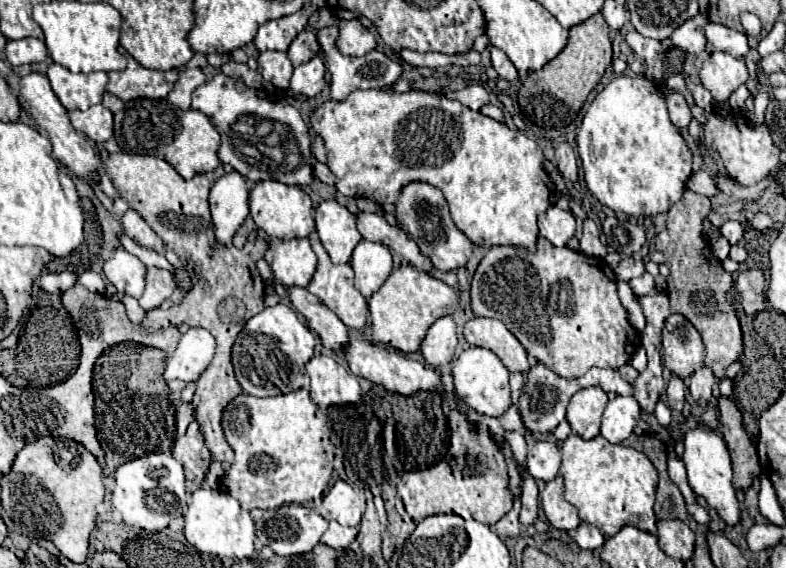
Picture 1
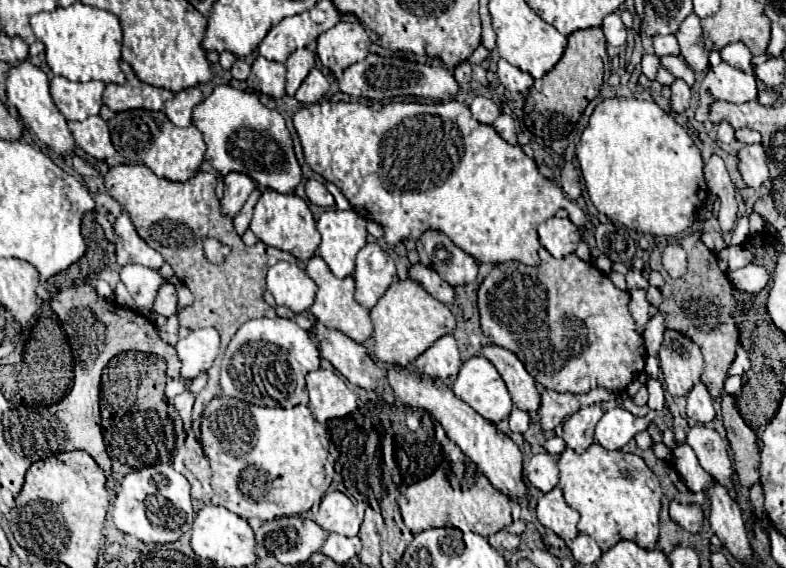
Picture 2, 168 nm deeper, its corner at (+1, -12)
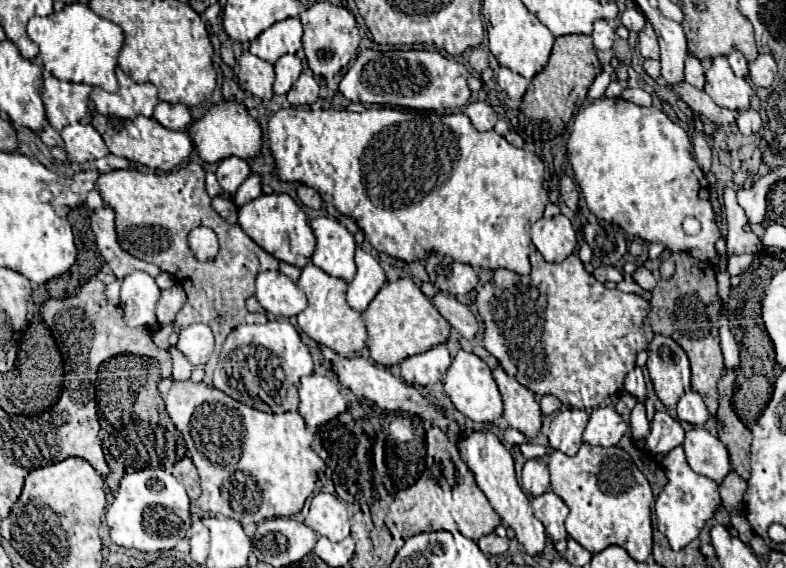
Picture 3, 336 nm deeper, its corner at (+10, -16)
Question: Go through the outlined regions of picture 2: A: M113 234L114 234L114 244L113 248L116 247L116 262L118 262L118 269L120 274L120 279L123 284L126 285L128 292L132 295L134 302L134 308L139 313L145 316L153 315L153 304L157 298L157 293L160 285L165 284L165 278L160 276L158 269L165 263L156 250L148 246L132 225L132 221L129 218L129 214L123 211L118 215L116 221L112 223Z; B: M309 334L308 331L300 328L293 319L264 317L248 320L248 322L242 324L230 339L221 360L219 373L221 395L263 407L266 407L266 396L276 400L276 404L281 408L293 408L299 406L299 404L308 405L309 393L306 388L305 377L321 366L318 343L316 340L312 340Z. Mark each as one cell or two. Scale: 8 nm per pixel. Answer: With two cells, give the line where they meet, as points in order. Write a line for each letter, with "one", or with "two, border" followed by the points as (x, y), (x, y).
A: two, border (118, 268), (126, 263), (141, 263), (157, 271)
B: one

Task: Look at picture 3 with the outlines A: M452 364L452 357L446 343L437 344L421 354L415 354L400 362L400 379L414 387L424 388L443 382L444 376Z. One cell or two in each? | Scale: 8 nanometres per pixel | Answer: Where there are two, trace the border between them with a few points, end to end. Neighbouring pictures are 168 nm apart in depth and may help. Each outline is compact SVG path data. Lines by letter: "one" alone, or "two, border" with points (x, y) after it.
A: one

